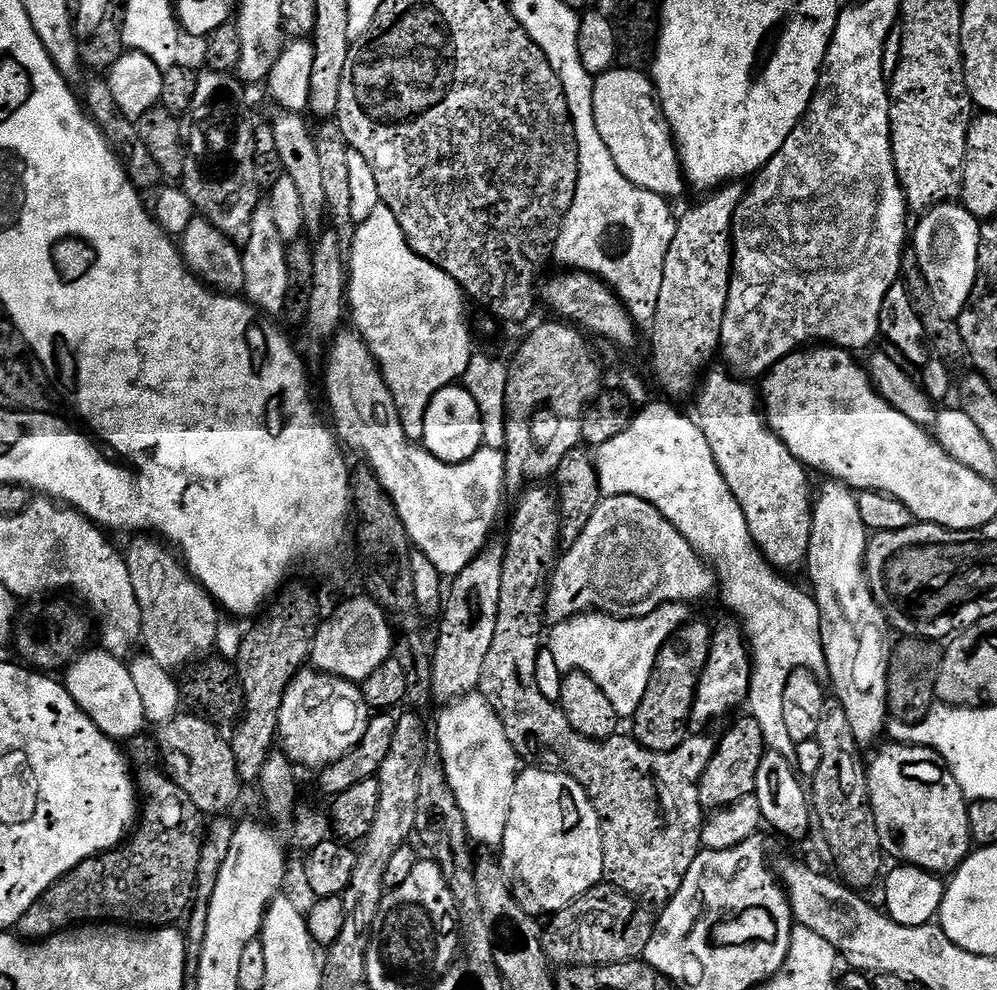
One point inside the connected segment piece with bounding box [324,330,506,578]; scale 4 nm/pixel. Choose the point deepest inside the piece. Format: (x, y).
(449, 511)

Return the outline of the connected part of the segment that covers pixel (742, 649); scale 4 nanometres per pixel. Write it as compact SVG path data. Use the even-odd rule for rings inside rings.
M739 619L715 621L710 642L710 658L706 658L706 670L702 670L698 690L695 692L694 706L691 708L689 731L705 733L708 724L729 708L740 705L748 697L748 687L752 684L752 657L746 643L744 625Z

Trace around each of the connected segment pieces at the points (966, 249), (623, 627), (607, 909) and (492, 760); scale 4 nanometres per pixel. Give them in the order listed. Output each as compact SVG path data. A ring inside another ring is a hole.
M963 203L937 204L923 213L920 225L915 225L911 247L916 247L918 269L927 291L932 291L935 311L946 318L959 321L968 305L969 298L980 273L980 230L981 221L964 208Z
M684 602L663 604L658 610L640 616L637 620L606 616L595 610L582 612L578 616L572 616L569 620L563 620L561 624L551 625L549 632L552 633L549 636L547 633L546 636L546 652L552 657L560 673L585 672L598 684L602 694L606 694L606 698L610 698L610 706L614 706L617 716L631 718L635 716L638 706L642 702L642 694L646 694L646 686L650 686L652 671L662 646L689 619L688 608L689 605Z
M599 887L591 888L588 895L579 896L570 906L555 913L548 925L543 925L544 950L553 965L617 964L629 959L630 954L642 954L646 950L654 927L653 909L640 902L636 902L632 912L615 908L611 898L600 896L600 891Z
M469 694L451 701L448 708L436 720L436 735L434 741L440 747L441 760L444 763L445 776L449 780L450 790L461 808L465 818L468 835L473 841L492 850L499 849L504 843L506 822L510 818L510 798L514 798L514 782L522 768L521 757L516 755L510 738L506 738L504 723L500 716L488 704L488 699L482 694Z

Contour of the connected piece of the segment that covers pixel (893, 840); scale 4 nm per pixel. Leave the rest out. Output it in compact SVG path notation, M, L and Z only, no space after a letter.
M881 743L875 749L877 752L873 754L872 761L866 764L868 802L878 826L881 849L887 855L889 852L896 859L894 861L905 865L937 874L955 873L960 863L970 855L974 844L968 821L969 801L964 791L958 786L952 771L944 765L944 759L932 748L923 748L920 744L887 743Z

